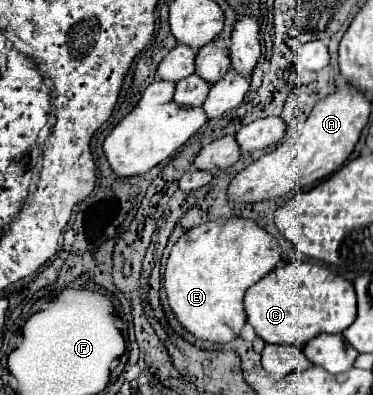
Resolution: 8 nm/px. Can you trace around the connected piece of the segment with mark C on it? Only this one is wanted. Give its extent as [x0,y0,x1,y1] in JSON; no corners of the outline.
[244,262,356,346]

